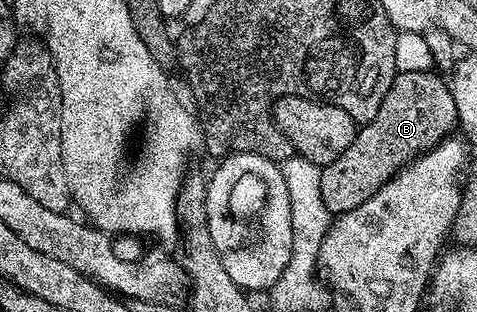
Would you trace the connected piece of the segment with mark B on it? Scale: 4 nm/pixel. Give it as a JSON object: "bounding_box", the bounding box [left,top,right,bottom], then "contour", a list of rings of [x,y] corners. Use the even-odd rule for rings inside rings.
{"bounding_box":[321,71,459,215],"contour":[[[435,71],[396,72],[381,107],[377,107],[377,115],[356,132],[353,143],[345,147],[342,155],[322,166],[321,199],[325,199],[325,208],[332,215],[361,207],[400,169],[456,132],[459,116],[451,87],[438,75]]]}

